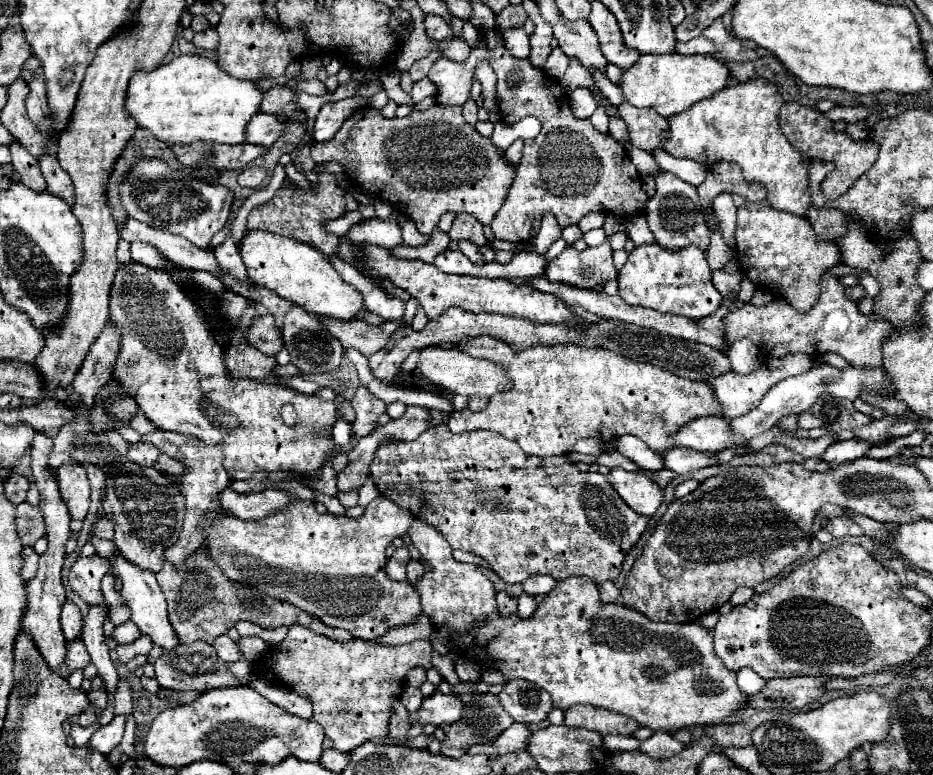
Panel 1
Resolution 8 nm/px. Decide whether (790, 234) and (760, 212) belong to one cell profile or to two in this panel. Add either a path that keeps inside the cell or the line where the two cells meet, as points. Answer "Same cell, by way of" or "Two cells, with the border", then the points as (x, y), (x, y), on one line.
Same cell, by way of (776, 228)

